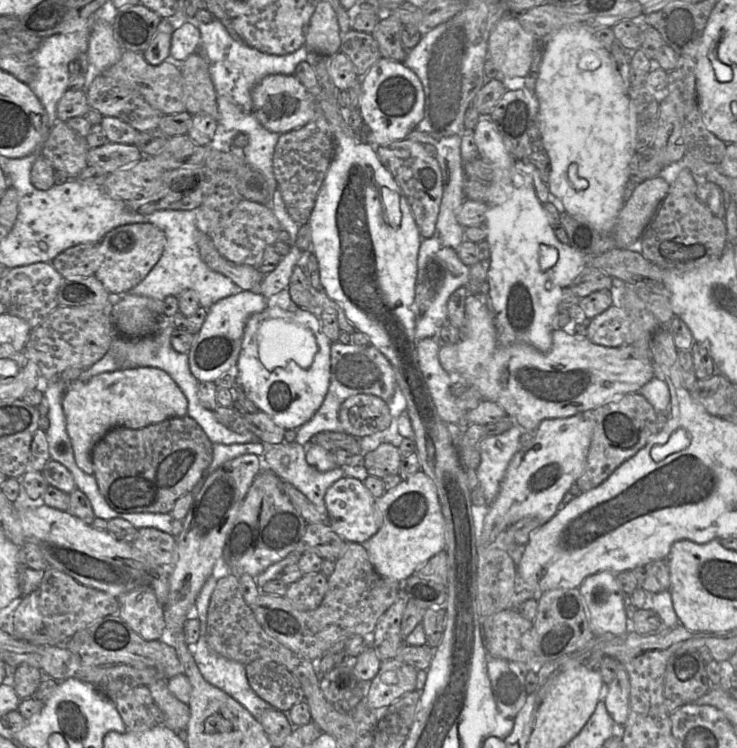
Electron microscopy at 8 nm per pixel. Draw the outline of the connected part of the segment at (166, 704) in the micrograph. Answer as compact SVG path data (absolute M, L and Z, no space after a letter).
M159 679L147 687L151 691L154 704L163 713L162 724L175 732L187 729L190 719L189 705L171 694L167 680Z

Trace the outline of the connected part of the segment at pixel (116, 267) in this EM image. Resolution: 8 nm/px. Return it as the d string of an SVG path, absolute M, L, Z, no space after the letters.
M132 223L109 231L99 242L99 266L95 277L110 294L125 294L138 285L156 265L166 245L164 232L151 223Z

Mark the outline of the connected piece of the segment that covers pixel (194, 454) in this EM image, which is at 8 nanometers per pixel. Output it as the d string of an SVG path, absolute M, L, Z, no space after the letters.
M190 416L169 418L140 429L115 427L92 449L94 477L108 505L122 513L169 513L181 496L192 491L213 459L213 443Z

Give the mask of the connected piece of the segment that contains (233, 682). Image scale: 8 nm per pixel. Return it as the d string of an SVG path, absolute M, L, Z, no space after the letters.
M212 573L204 583L195 602L196 616L200 623L200 633L197 642L193 646L193 658L201 675L208 683L230 695L244 706L254 717L259 719L264 710L276 708L260 698L251 688L247 679L245 665L214 653L207 641L207 612L216 582L217 579Z

